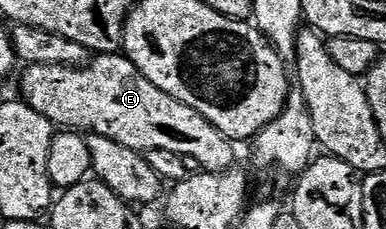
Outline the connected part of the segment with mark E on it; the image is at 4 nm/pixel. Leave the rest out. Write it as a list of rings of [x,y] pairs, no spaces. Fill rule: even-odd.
[[[103,53],[85,67],[26,65],[21,73],[21,100],[40,111],[55,127],[89,131],[129,149],[137,149],[143,155],[153,149],[179,153],[211,173],[223,172],[235,164],[235,146],[230,138],[216,131],[200,111],[192,111],[192,107],[160,91],[160,87],[153,85],[125,55]]]

